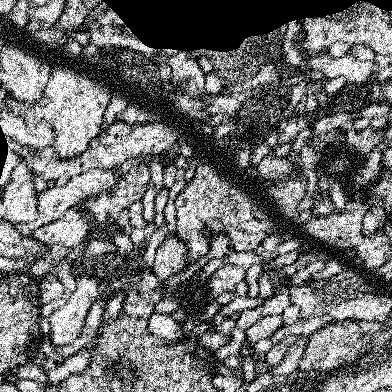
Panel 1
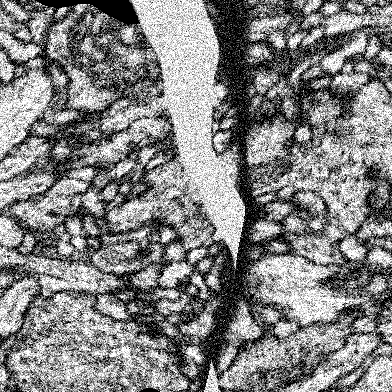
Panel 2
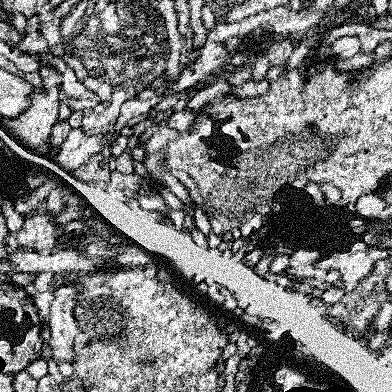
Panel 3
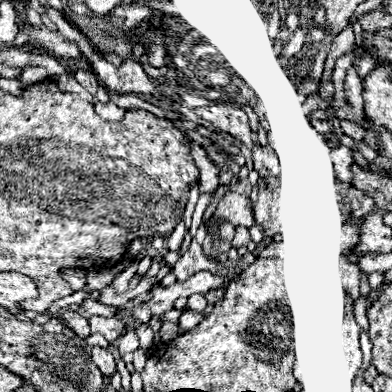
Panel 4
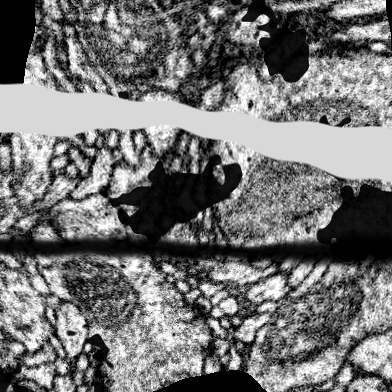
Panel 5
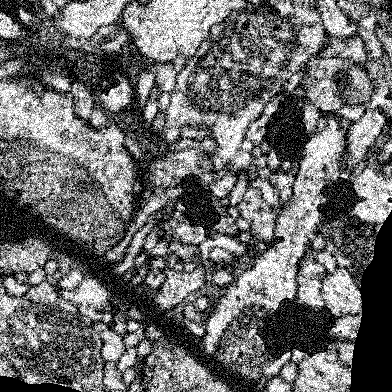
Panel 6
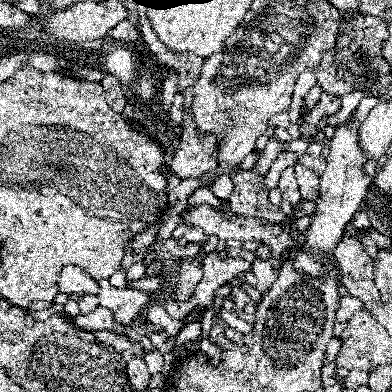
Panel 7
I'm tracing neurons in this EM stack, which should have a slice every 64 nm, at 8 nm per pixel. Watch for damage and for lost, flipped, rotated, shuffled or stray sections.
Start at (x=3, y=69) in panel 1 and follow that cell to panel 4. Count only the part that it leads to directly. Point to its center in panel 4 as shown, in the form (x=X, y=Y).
(x=386, y=106)

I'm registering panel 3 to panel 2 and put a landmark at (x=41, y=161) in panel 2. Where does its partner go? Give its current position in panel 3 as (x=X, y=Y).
(x=74, y=137)

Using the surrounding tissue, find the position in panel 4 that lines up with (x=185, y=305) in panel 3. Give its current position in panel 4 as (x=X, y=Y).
(x=192, y=336)

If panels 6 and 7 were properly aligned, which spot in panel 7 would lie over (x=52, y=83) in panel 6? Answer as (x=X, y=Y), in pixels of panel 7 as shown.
(x=82, y=74)

